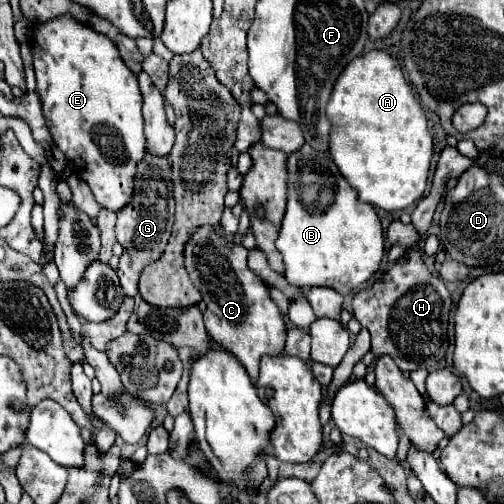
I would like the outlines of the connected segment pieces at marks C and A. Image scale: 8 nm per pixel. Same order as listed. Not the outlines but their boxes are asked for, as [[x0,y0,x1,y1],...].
[[185,226,287,382],[327,50,433,212]]

